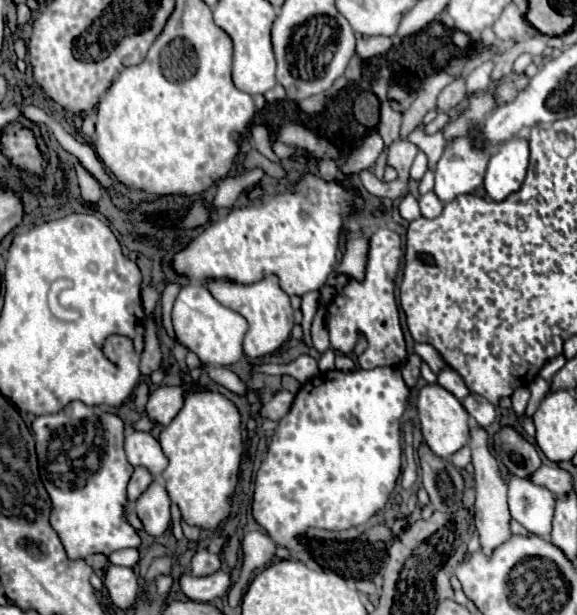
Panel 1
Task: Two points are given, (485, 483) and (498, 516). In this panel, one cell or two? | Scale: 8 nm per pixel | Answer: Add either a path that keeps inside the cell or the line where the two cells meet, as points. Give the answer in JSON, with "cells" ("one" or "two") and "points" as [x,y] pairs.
{"cells":"one","points":[[496,499]]}

